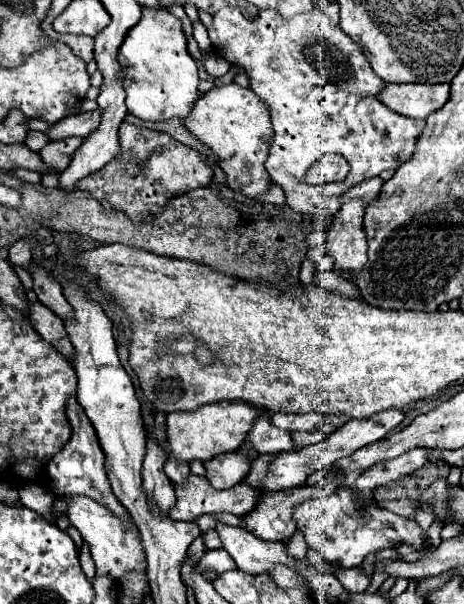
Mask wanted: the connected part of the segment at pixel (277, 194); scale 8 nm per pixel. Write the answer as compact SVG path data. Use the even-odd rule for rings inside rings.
M274 184L267 192L257 196L255 199L263 200L266 203L272 203L275 205L283 205L286 201L283 189L276 184Z

